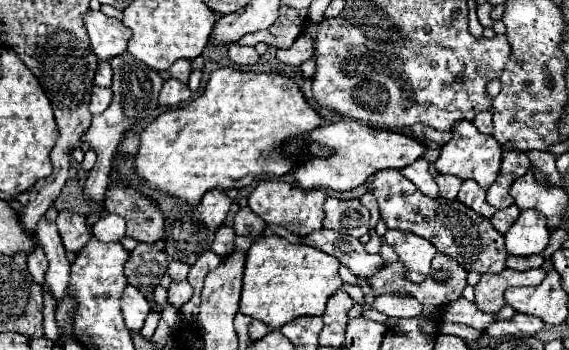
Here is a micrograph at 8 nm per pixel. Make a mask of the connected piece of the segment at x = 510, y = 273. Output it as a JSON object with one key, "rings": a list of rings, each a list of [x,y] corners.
{"rings":[[[503,269],[497,275],[485,273],[475,285],[475,303],[483,313],[497,313],[505,307],[503,291],[513,285],[539,285],[547,273],[543,269]]]}

